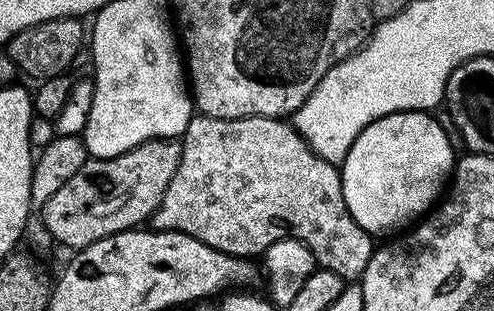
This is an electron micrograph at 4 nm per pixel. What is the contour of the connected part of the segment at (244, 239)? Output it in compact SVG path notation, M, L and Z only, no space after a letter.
M194 114L193 120L187 125L185 134L180 140L181 156L179 165L175 169L175 177L171 177L171 185L167 185L167 193L163 193L163 201L159 201L157 211L153 214L151 223L159 231L178 231L187 233L203 245L211 245L211 249L219 249L228 255L240 255L242 257L261 257L265 250L275 241L284 239L298 239L313 250L313 258L324 270L331 273L339 273L347 281L360 280L361 275L367 269L367 261L371 261L375 250L374 236L363 230L351 217L347 209L347 201L343 197L343 185L341 184L341 172L334 164L328 163L323 157L319 157L309 147L309 142L297 132L296 126L284 118L268 119L263 116L247 116L242 119L212 119L206 115Z

